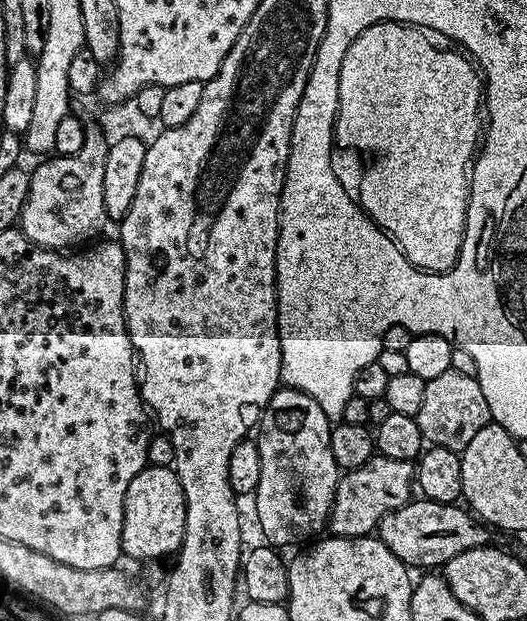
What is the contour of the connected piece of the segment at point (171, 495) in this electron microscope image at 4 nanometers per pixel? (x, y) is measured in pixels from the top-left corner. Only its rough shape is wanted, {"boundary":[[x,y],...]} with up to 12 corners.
{"boundary":[[147,465],[124,495],[122,552],[177,554],[186,526],[173,468]]}

